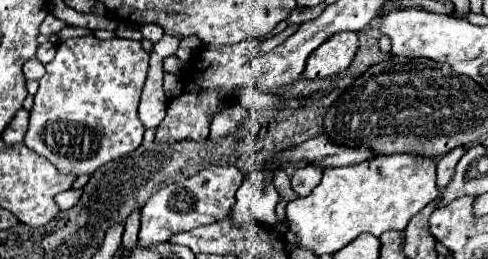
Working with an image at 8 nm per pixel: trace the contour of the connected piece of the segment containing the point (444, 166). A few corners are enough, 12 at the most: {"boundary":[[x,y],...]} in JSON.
{"boundary":[[454,148],[438,162],[440,190],[448,186],[458,160],[468,150]]}

